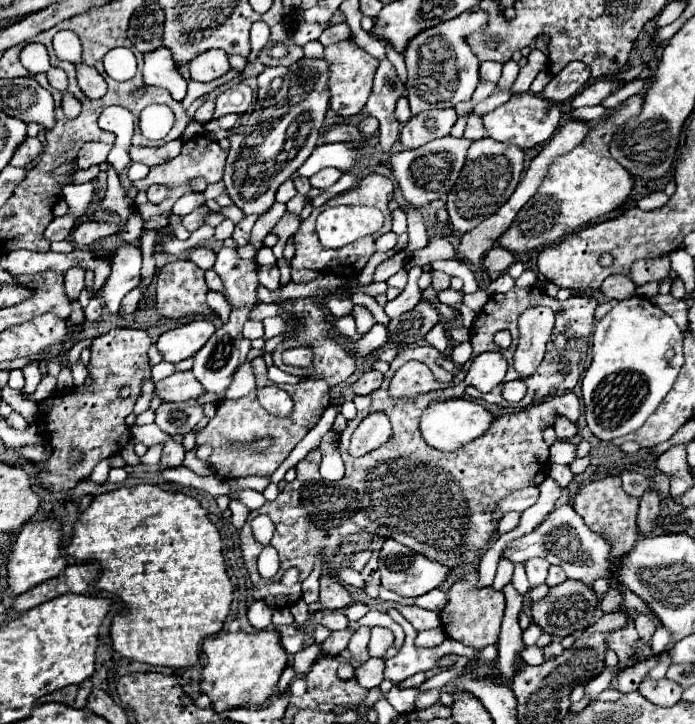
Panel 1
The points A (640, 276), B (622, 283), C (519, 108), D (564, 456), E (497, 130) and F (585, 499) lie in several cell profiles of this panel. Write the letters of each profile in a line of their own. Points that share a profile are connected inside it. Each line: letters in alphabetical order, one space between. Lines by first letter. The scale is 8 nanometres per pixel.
A
B
C E
D
F

